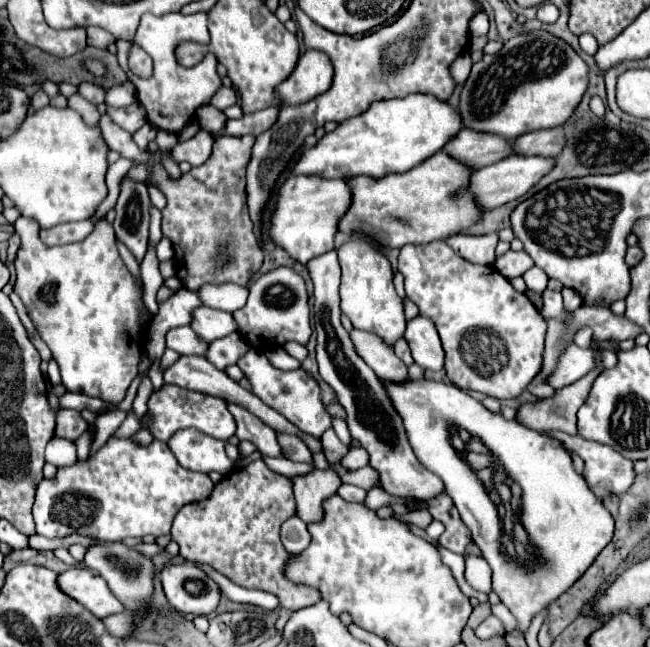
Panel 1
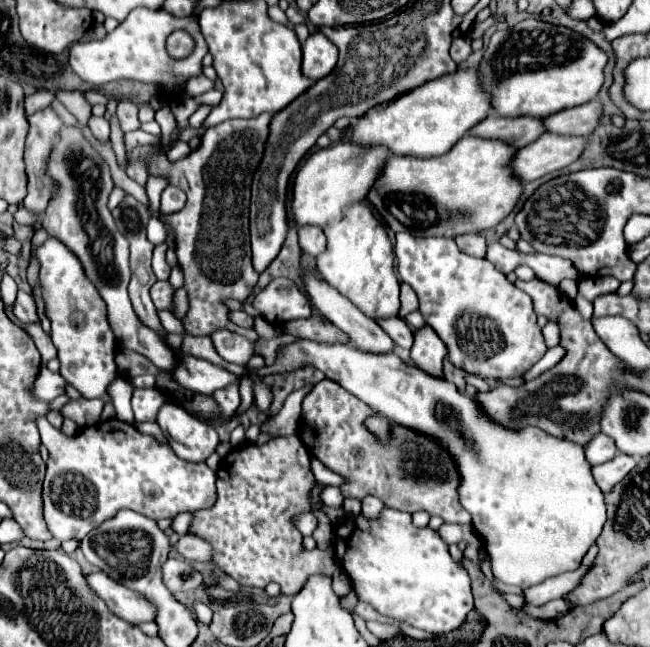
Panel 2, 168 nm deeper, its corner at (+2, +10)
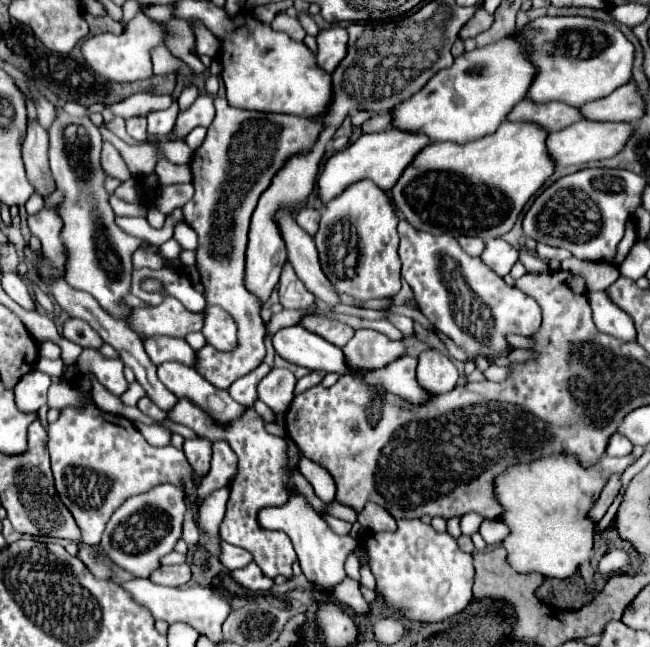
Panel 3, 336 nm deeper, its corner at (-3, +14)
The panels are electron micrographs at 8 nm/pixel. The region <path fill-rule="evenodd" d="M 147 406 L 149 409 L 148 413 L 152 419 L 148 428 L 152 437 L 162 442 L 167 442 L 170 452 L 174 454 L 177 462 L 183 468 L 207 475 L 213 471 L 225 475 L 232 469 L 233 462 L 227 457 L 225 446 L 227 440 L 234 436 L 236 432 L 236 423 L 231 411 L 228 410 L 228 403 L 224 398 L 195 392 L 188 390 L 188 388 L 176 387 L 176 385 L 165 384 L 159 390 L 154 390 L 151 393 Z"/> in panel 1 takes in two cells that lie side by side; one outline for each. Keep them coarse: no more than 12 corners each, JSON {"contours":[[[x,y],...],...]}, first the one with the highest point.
{"contours":[[[165,384],[148,401],[148,430],[167,442],[196,428],[226,441],[224,398]],[[196,428],[178,430],[167,445],[192,472],[225,475],[233,462],[226,441]]]}

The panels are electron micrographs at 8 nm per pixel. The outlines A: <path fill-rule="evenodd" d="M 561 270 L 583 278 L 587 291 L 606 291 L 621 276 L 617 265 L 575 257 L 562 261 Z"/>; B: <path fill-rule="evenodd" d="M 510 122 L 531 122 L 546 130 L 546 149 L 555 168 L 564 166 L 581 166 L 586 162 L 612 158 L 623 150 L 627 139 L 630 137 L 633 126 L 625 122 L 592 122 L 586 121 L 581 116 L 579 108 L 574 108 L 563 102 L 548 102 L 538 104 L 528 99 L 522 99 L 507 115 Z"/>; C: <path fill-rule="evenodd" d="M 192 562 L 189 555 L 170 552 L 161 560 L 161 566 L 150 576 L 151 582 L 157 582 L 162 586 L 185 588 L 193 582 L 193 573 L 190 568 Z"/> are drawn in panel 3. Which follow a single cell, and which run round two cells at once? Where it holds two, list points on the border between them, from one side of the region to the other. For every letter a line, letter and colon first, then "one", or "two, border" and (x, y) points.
A: one
B: two, border (582, 119), (565, 127), (548, 133)
C: two, border (190, 562), (175, 564), (161, 565)

